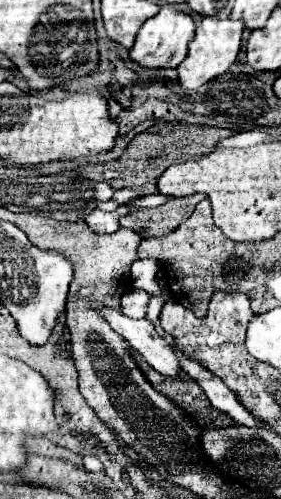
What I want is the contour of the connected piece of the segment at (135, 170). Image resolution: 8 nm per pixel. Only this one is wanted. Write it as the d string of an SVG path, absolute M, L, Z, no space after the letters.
M177 121L165 123L155 133L145 131L141 135L137 135L125 149L123 157L119 157L111 163L103 163L103 165L83 165L81 175L89 177L89 179L105 181L113 189L133 189L137 193L151 195L151 193L157 193L157 179L169 165L207 155L211 149L217 147L217 143L221 139L225 139L229 135L235 135L235 131L217 129L217 127L201 127L201 125L185 125L185 123L177 123Z

